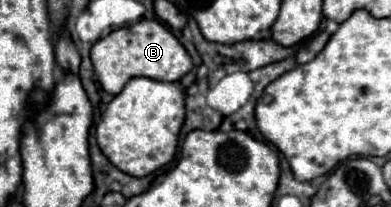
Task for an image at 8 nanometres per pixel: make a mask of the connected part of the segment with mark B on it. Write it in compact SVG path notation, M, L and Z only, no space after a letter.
M149 18L113 30L109 36L95 42L91 46L91 58L97 80L109 94L119 94L123 86L135 76L147 76L161 82L179 82L193 68L191 56L173 36L173 32L163 22Z

